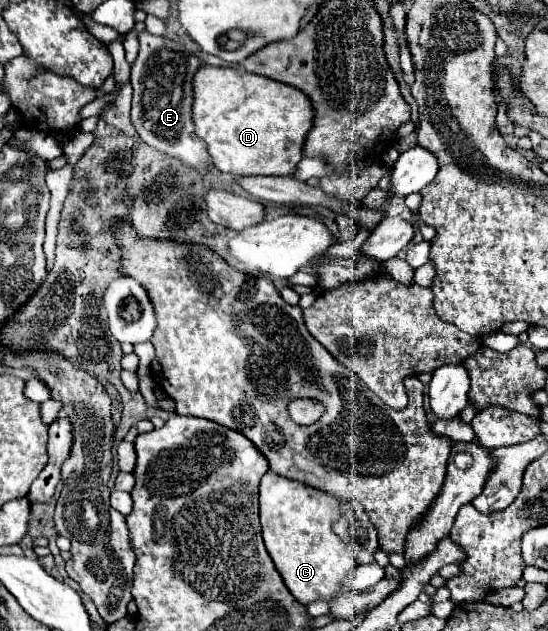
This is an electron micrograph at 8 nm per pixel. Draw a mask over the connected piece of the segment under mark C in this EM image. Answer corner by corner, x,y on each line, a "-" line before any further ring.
266,472
260,482
260,524
266,550
276,564
284,584
300,604
330,598
352,574
354,560
334,534
334,520
340,516
340,502
320,490
296,480

